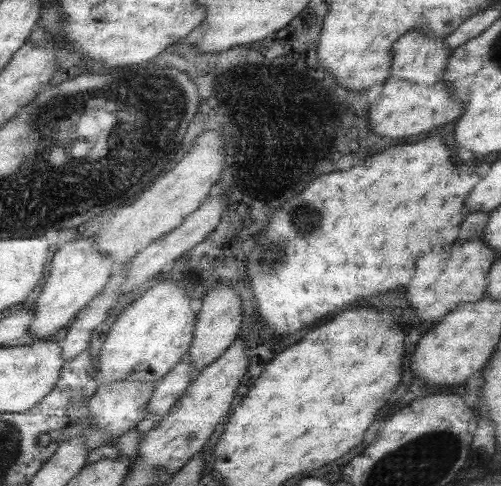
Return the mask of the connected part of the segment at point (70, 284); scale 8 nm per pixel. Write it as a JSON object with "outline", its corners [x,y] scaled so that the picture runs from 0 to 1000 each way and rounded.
{"outline":[[[168,488],[156,496],[132,500],[124,512],[116,512],[116,529],[104,529],[96,576],[78,601],[70,626],[70,656],[60,671],[64,689],[88,700],[112,689],[124,673],[138,673],[158,642],[192,607],[204,603],[232,551],[234,543],[220,529],[188,516],[184,500]]]}

